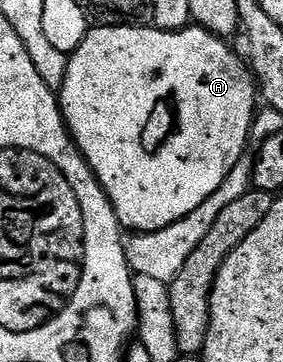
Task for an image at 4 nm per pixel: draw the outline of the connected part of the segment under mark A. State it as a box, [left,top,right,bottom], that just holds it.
[61,26,257,234]

